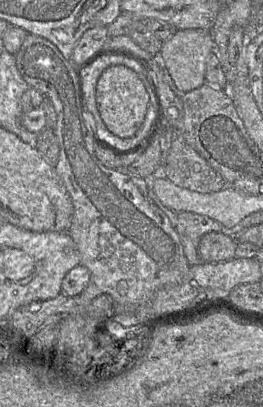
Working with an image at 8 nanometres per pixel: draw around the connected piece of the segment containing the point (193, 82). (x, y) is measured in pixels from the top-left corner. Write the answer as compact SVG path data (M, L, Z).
M176 30L163 43L159 60L169 72L177 89L188 93L205 83L207 60L212 51L214 41L211 31Z

